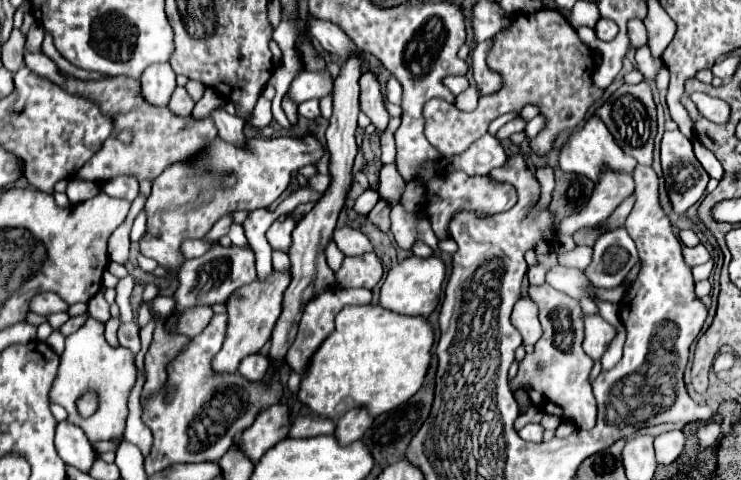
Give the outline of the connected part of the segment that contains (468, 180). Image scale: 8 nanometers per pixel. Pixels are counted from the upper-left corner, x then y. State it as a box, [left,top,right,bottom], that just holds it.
[426,171,516,239]

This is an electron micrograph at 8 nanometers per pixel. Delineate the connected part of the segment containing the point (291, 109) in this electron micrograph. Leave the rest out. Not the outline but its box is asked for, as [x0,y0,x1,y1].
[282,95,298,125]

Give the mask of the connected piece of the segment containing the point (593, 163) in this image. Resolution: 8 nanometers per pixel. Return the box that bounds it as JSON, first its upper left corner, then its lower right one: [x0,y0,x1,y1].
[558,115,636,181]

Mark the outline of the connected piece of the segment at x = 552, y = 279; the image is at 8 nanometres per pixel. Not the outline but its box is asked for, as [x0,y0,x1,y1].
[546,265,590,299]

